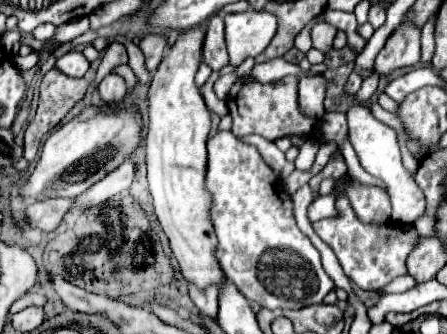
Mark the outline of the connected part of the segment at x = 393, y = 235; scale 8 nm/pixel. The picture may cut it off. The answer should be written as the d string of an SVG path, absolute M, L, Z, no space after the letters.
M345 196L336 198L337 218L321 220L313 224L317 236L329 244L343 268L343 272L363 290L379 290L387 286L393 278L405 276L407 266L405 260L411 250L417 246L419 234L411 224L401 224L399 228L391 228L389 224L365 224L353 212L349 200Z

